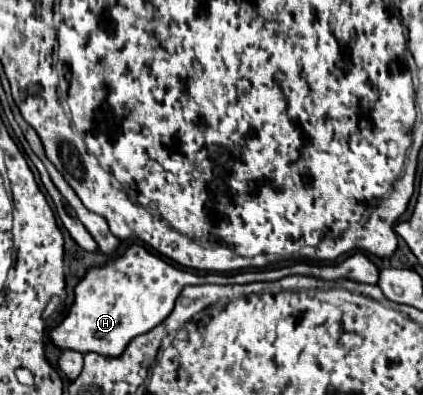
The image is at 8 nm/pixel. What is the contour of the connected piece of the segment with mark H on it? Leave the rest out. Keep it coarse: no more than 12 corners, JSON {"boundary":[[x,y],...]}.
{"boundary":[[144,245],[94,267],[50,331],[60,349],[118,357],[160,325],[186,285],[286,275],[378,283],[354,253],[296,263],[196,275]]}

